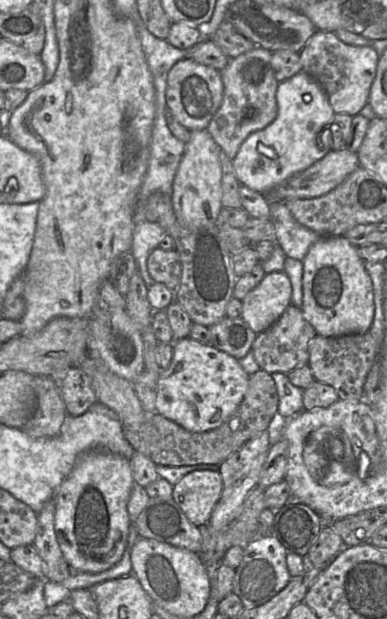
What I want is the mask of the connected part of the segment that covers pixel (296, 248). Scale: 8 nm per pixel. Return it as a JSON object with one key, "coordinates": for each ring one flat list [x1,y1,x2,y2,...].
{"coordinates":[[269,200,269,208,275,242,287,257,302,262,310,247,324,236,319,236,296,221,285,202]]}

